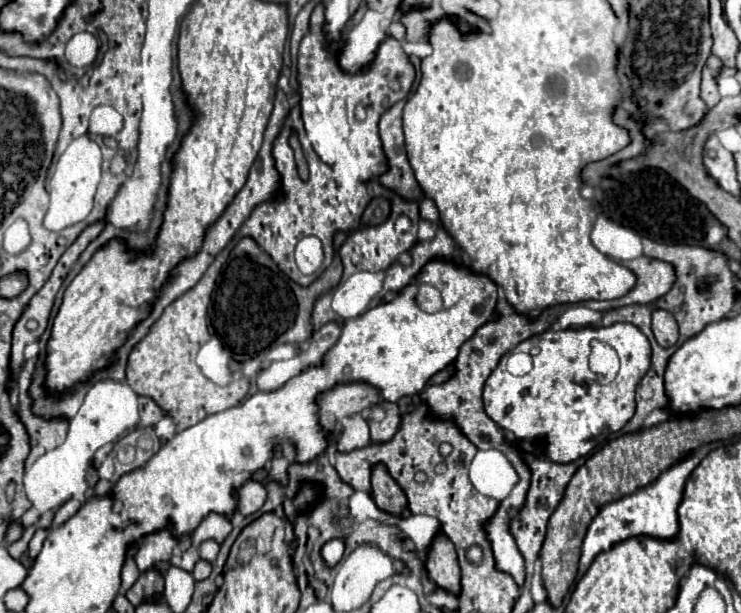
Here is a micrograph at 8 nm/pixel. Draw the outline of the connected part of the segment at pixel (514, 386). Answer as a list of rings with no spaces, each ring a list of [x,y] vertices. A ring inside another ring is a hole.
[[[614,323],[610,327],[588,327],[588,329],[560,329],[560,331],[544,331],[542,335],[534,335],[526,341],[522,341],[516,351],[524,351],[532,355],[534,367],[530,373],[516,377],[506,371],[506,355],[498,363],[498,367],[492,371],[492,375],[486,379],[484,385],[484,407],[488,417],[502,427],[506,433],[510,433],[518,441],[544,441],[542,453],[556,463],[570,463],[578,457],[588,455],[594,447],[598,447],[602,441],[606,441],[612,433],[620,431],[630,417],[634,415],[636,401],[636,385],[650,369],[650,343],[646,335],[634,327],[632,323]],[[598,339],[614,347],[614,351],[620,357],[620,371],[616,379],[608,385],[602,385],[594,379],[594,373],[588,369],[588,347],[590,341]]]

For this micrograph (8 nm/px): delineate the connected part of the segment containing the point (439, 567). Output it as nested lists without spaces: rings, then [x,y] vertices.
[[[438,531],[430,547],[426,549],[424,565],[430,581],[434,581],[438,587],[454,595],[460,593],[460,567],[458,567],[454,543],[442,531]]]

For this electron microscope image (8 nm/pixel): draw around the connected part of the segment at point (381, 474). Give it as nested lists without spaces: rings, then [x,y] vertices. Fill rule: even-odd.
[[[374,465],[370,485],[372,485],[372,499],[380,511],[394,517],[400,517],[406,511],[406,495],[398,487],[398,483],[390,477],[384,465]]]

